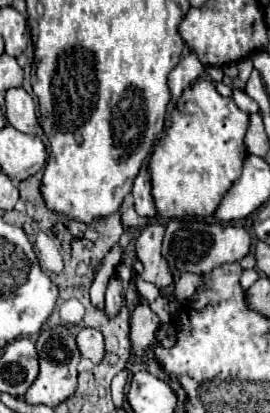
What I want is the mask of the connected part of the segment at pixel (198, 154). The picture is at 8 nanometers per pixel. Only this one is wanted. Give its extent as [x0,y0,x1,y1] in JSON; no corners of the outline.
[147,80,249,220]

